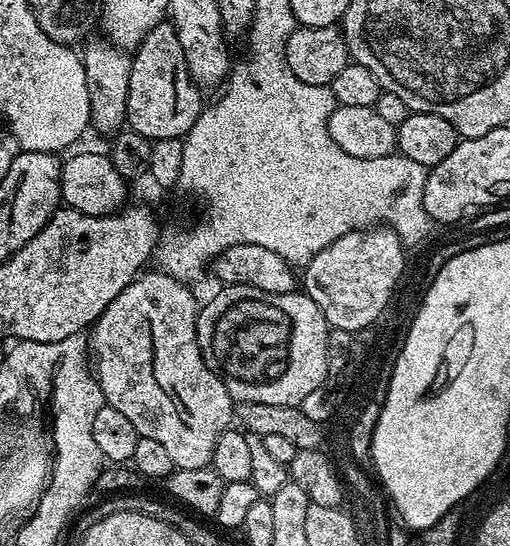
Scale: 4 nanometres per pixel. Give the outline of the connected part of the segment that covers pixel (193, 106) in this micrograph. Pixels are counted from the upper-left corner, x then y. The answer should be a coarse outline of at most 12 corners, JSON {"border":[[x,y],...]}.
{"border":[[165,21],[134,48],[127,126],[183,139],[202,91]]}

